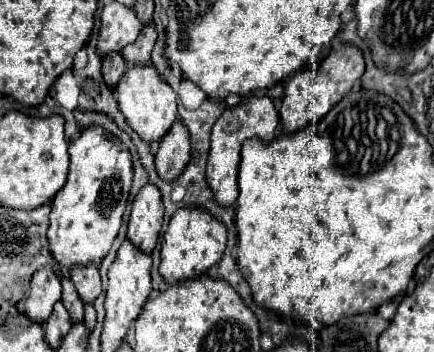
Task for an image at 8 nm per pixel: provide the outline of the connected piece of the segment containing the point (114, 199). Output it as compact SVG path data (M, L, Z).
M86 128L70 142L70 172L64 188L52 200L48 226L48 248L60 270L70 272L74 266L100 264L112 248L122 226L122 214L132 184L132 160L128 148L118 140L108 140L104 128Z

